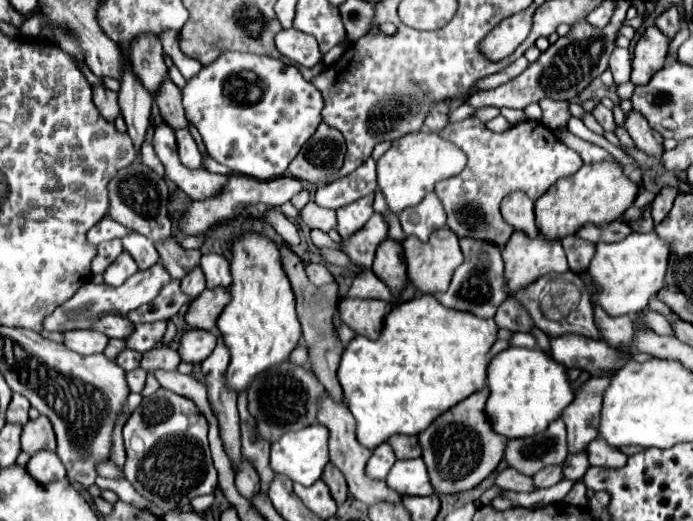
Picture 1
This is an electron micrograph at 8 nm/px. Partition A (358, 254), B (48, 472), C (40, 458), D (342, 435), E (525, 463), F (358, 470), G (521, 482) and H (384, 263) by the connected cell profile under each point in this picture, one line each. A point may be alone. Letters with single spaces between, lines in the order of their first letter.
A
B C
D F
E
G
H

